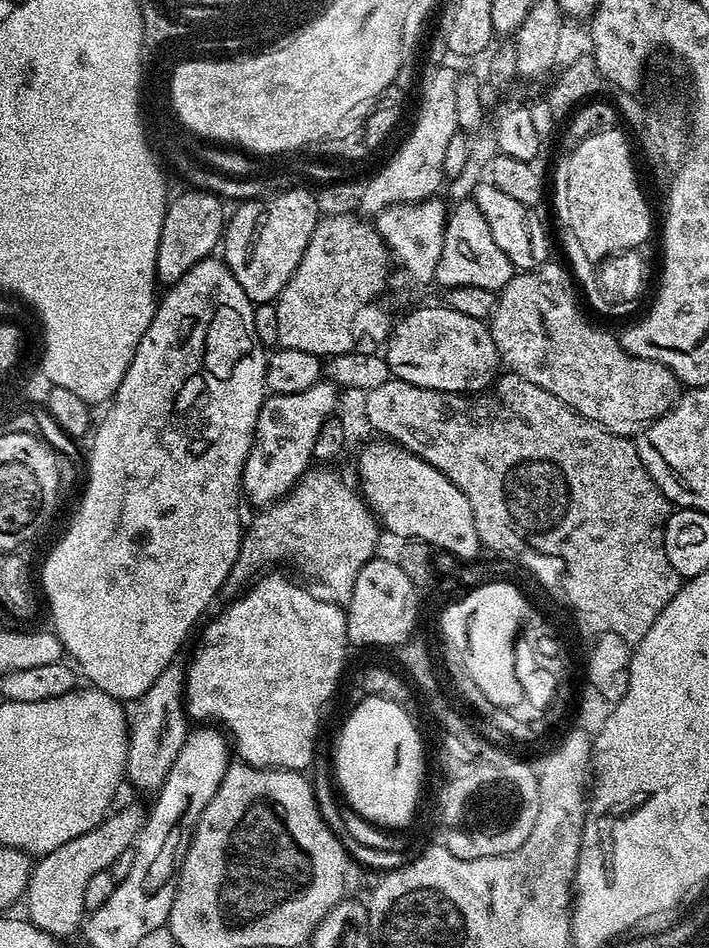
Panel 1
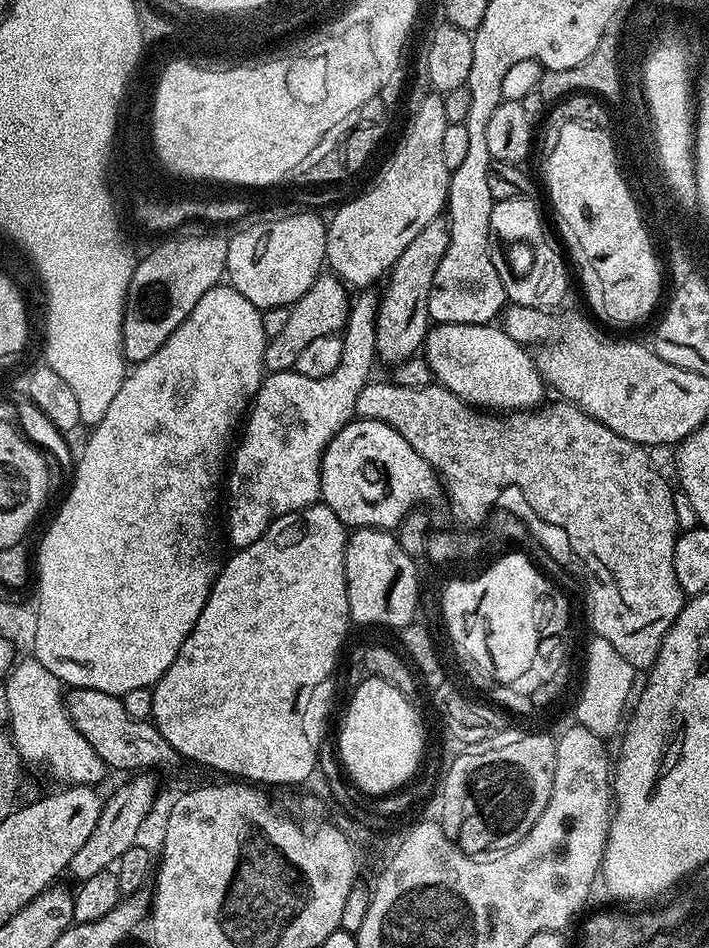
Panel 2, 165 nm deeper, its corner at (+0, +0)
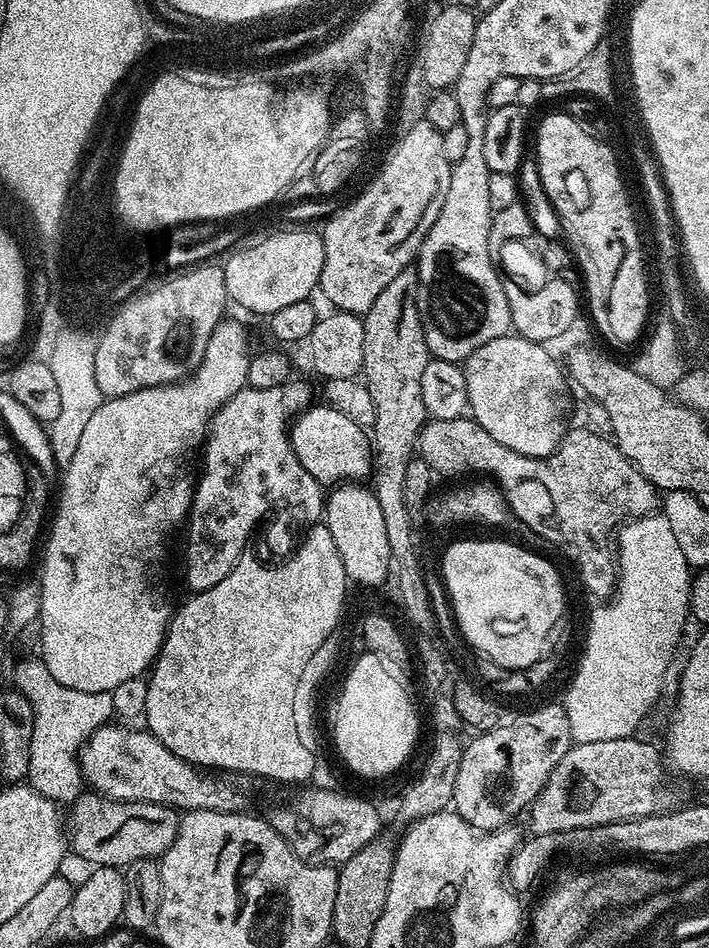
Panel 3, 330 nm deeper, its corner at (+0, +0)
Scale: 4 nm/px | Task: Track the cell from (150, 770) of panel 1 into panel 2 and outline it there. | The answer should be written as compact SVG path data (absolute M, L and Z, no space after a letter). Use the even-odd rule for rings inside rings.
M144 770L139 774L132 774L121 788L116 788L112 792L112 797L103 801L98 826L94 826L90 838L82 845L82 850L70 858L67 871L72 872L73 881L79 882L86 878L92 878L94 874L111 869L117 860L126 854L137 843L140 831L144 828L144 823L148 820L148 815L152 812L152 803L156 800L156 780L151 771Z

